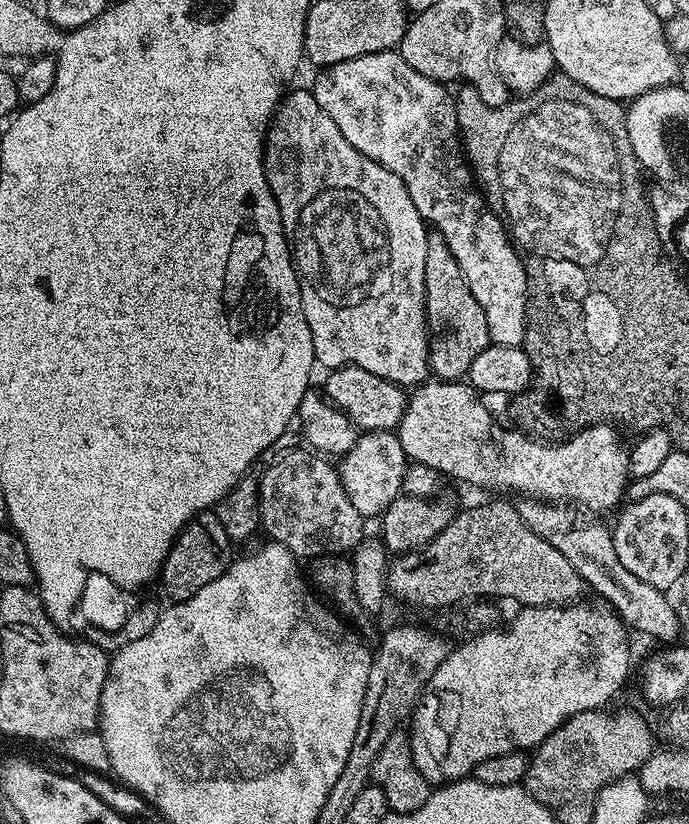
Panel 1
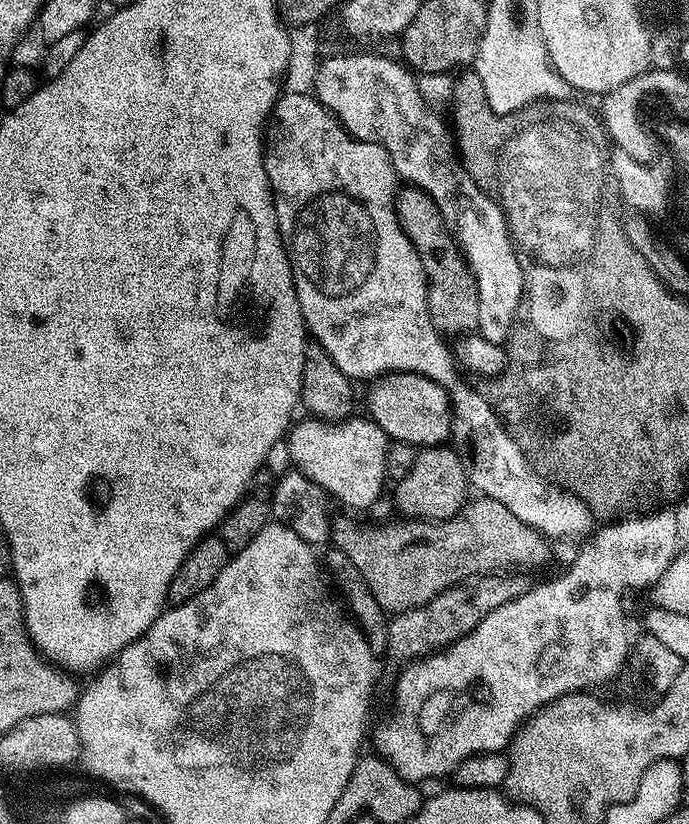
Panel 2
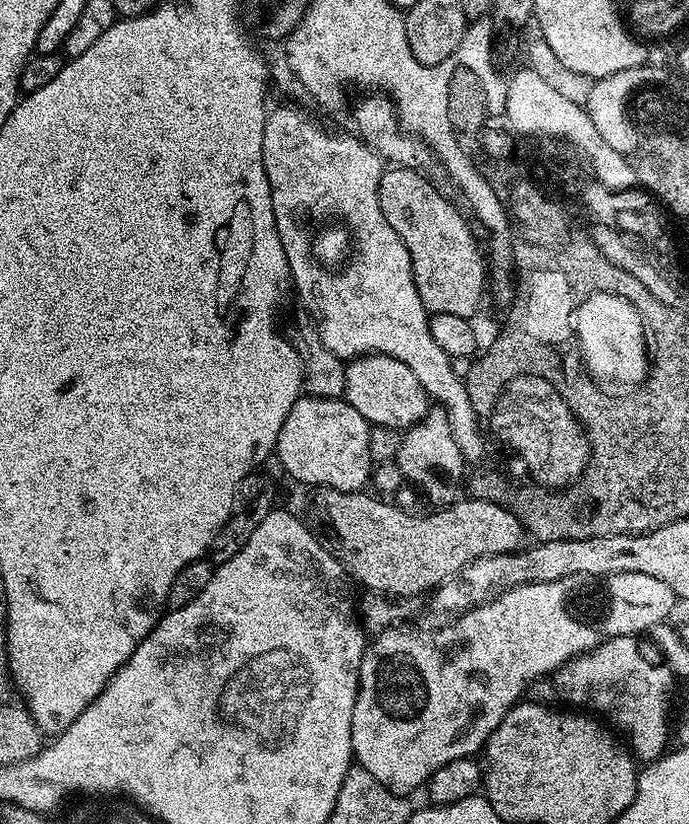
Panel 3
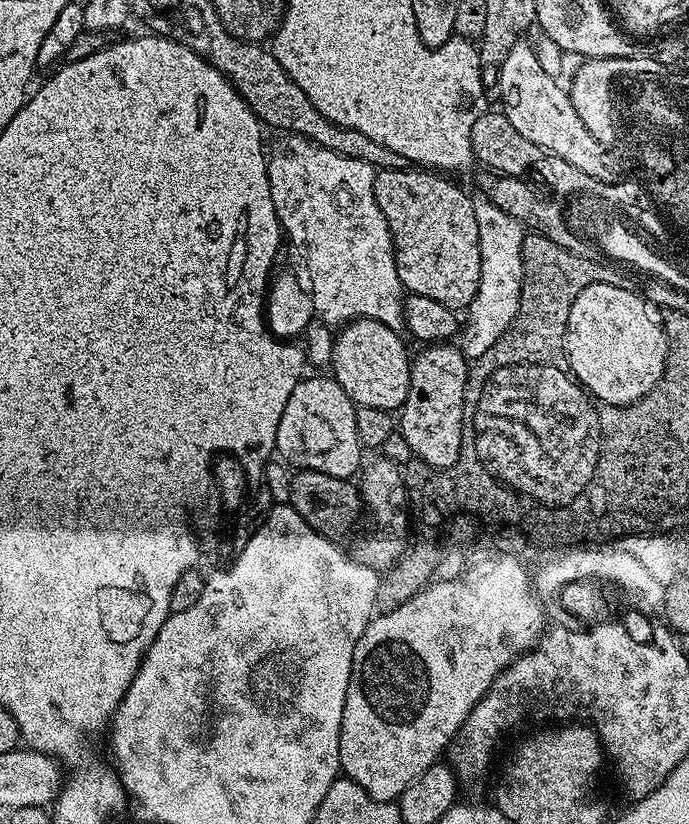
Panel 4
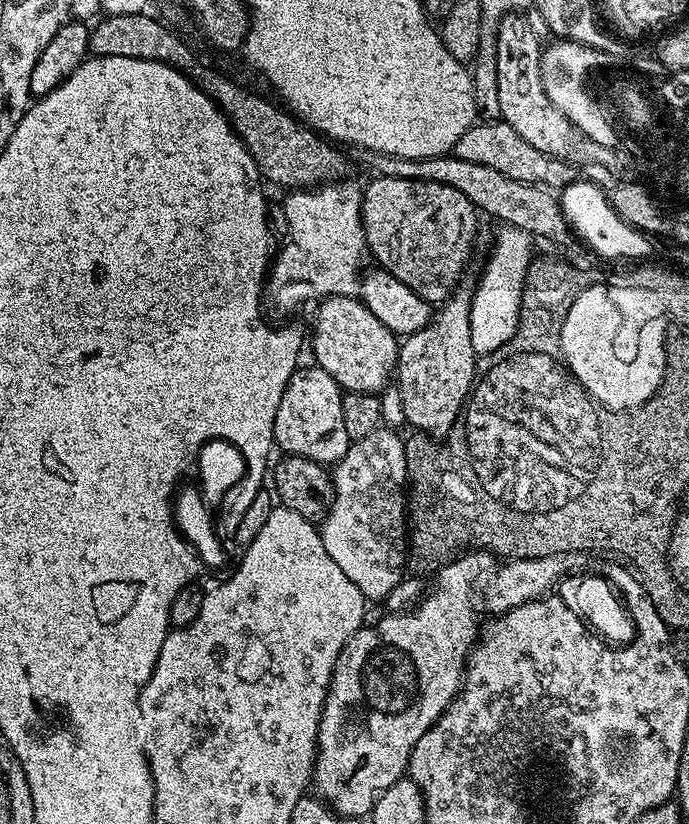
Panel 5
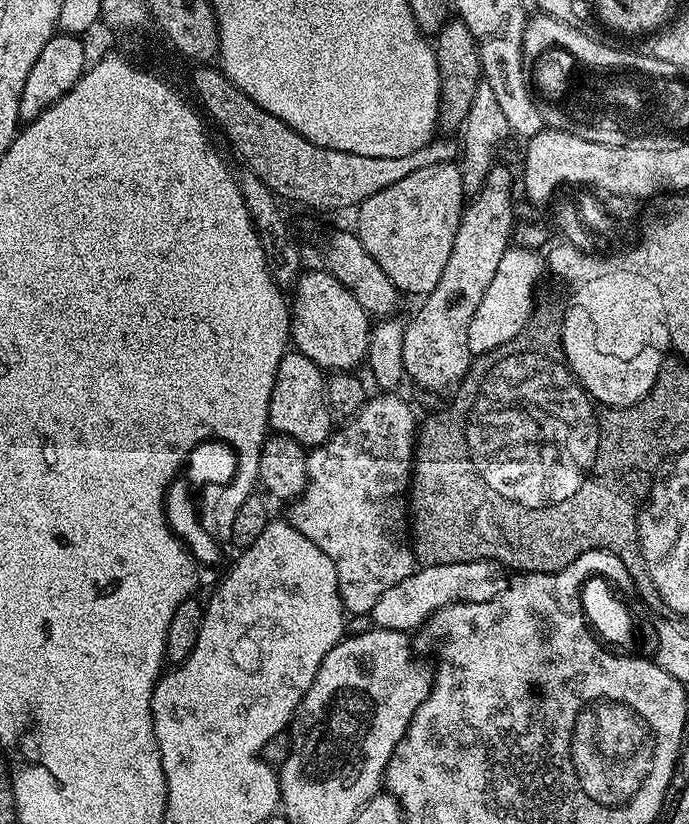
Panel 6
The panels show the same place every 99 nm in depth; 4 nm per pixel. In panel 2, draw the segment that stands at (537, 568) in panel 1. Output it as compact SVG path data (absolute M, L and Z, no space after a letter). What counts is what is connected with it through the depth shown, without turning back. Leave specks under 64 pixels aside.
M476 498L465 503L464 509L449 520L414 520L411 518L392 518L387 522L372 522L376 524L355 524L352 520L344 520L331 529L331 543L362 574L370 594L378 598L378 606L382 606L389 614L414 610L424 603L430 603L436 595L442 594L448 588L463 585L477 578L504 574L509 570L532 570L540 568L552 552L548 549L549 541L540 532L535 532L526 522L514 518L502 502L494 502Z

